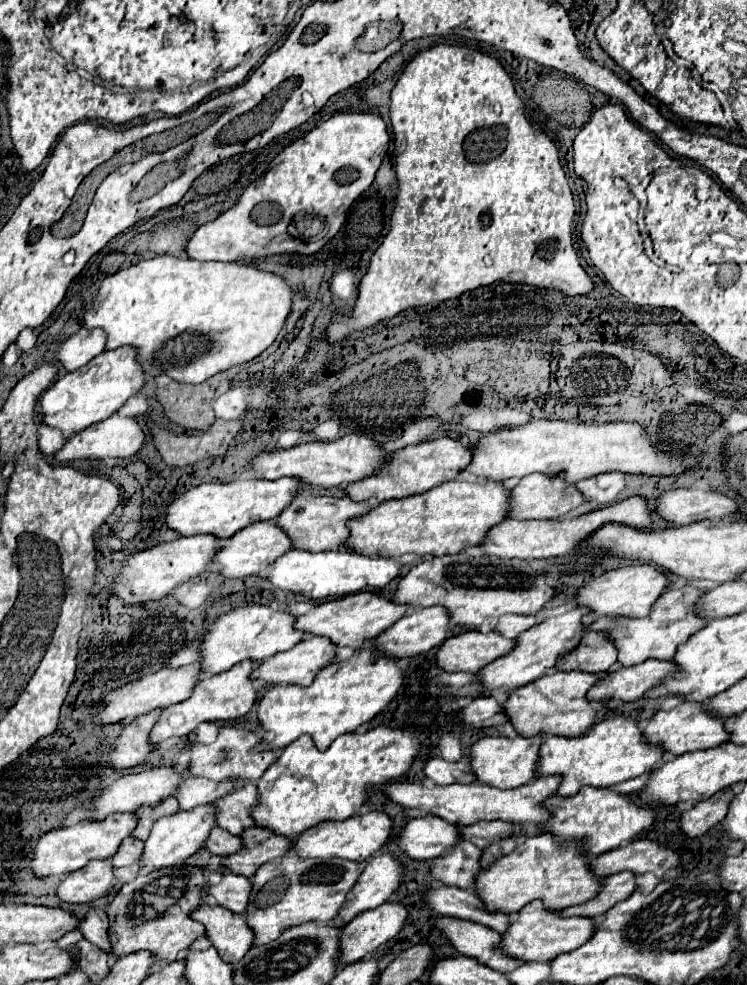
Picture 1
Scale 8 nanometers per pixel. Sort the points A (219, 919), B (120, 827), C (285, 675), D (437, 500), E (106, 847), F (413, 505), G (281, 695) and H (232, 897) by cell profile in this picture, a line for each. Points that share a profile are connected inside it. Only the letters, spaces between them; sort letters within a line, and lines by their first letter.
A
B E
C
D F
G
H

